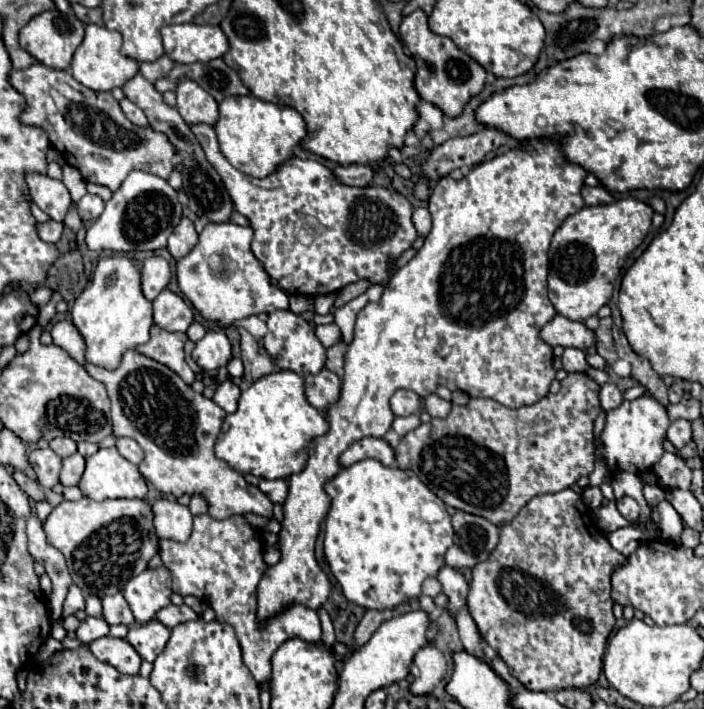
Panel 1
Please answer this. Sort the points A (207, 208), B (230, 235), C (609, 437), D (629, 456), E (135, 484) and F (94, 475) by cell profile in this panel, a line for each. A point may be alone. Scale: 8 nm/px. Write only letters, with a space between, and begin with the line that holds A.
A
B
C D
E F

